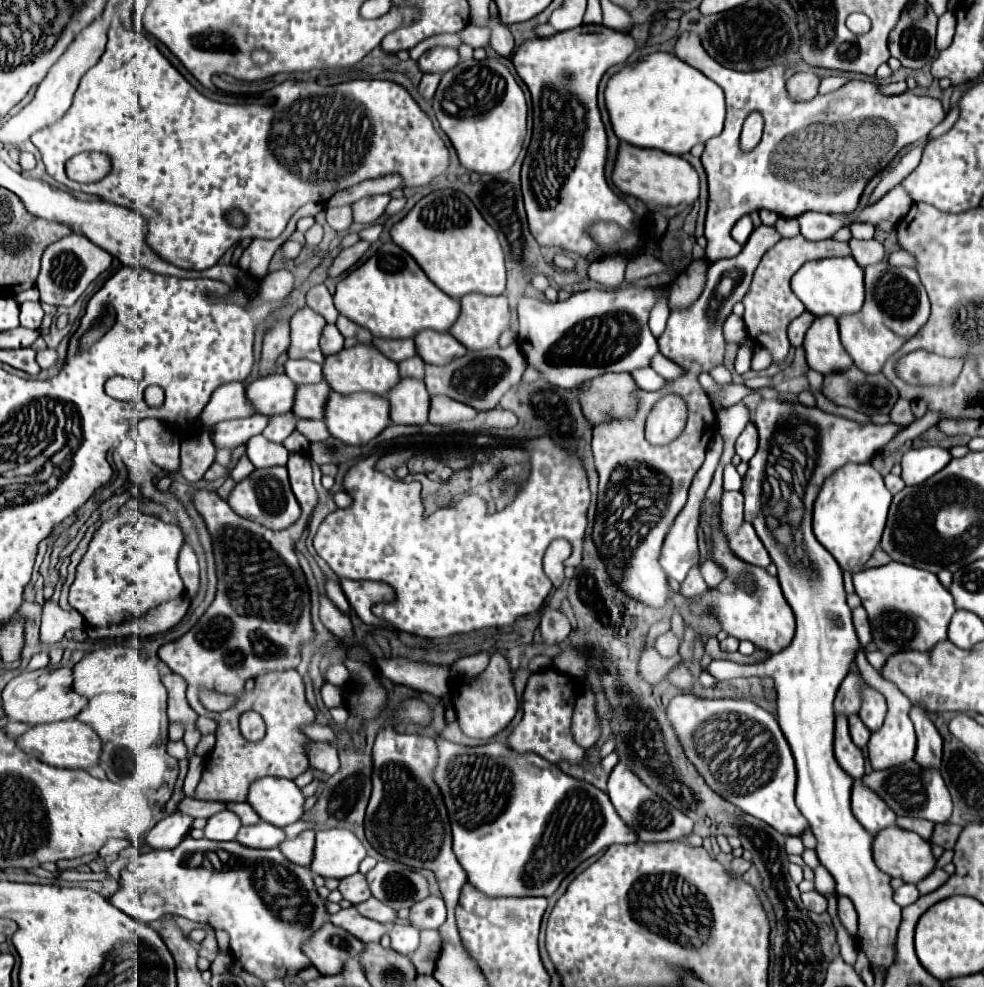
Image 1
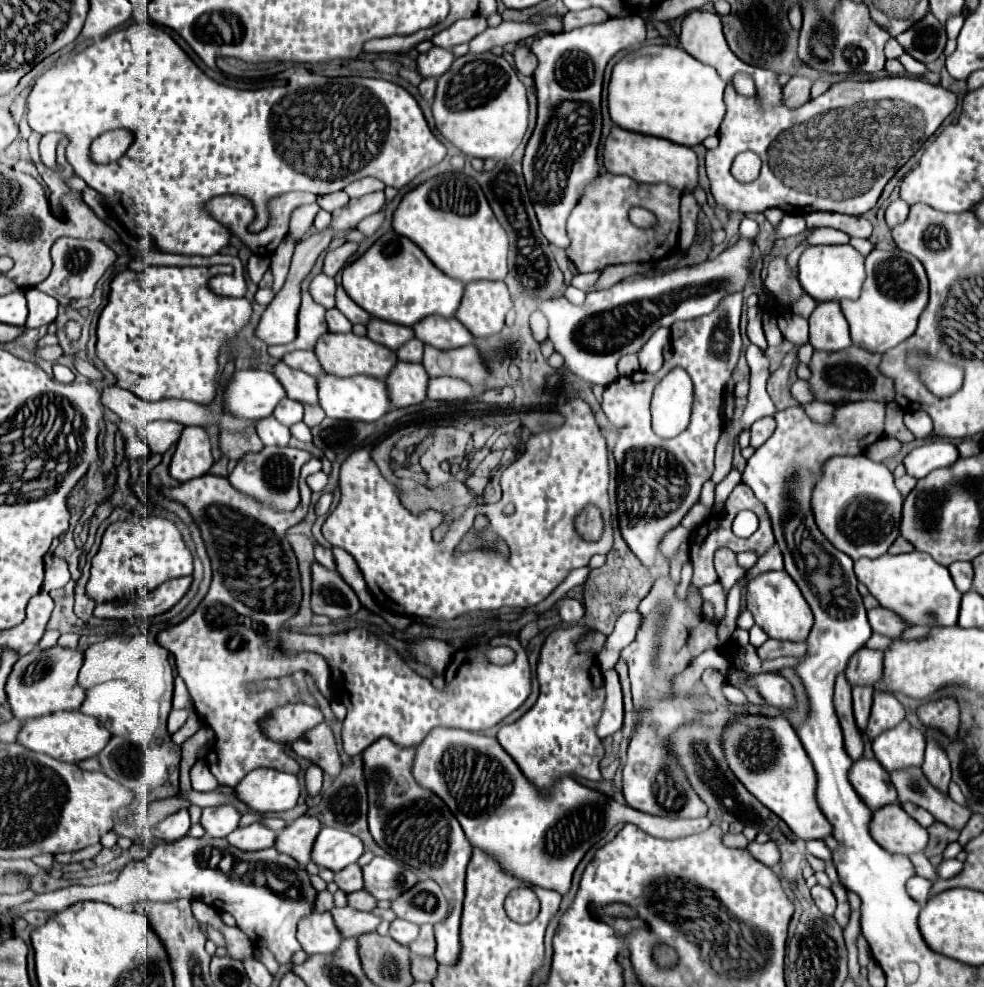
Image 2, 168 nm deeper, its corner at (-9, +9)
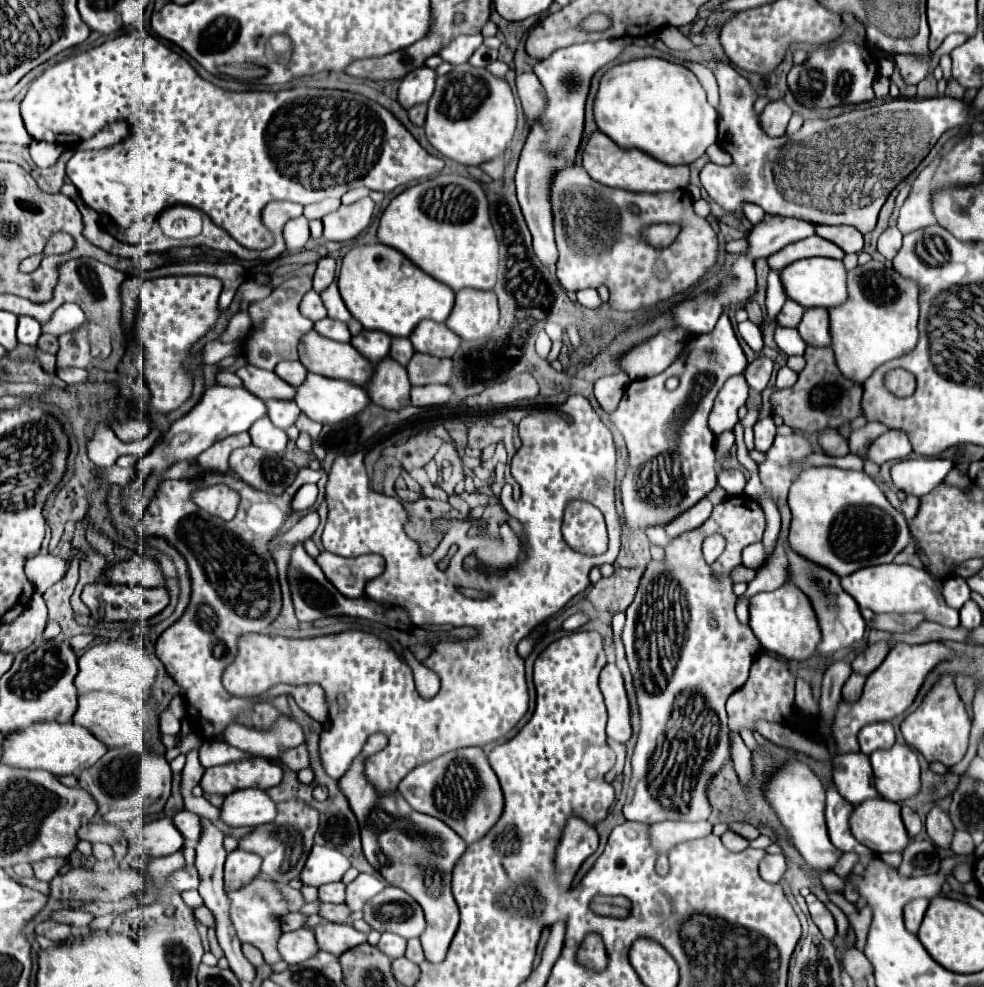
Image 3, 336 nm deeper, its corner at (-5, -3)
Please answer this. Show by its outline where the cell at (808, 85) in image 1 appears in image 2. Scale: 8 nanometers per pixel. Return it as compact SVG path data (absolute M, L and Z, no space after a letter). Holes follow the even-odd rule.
M793 76L785 86L783 86L783 100L787 108L799 108L809 100L809 90L811 90L811 80L803 76Z

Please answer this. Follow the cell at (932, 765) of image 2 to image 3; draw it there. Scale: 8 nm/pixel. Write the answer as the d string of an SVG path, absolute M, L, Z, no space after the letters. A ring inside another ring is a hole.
M935 804L931 808L931 812L927 814L927 820L925 820L925 826L927 826L929 838L939 848L949 848L949 840L953 838L953 822L951 822L949 814L941 806Z

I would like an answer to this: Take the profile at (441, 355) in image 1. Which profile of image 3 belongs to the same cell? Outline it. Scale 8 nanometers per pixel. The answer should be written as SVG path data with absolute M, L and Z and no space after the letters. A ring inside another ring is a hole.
M431 320L417 324L409 340L417 352L437 358L453 358L461 344L461 338L457 338L445 324L437 324Z

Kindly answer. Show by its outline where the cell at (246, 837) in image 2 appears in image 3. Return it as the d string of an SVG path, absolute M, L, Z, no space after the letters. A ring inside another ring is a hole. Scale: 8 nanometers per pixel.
M241 848L227 854L225 862L225 888L241 888L259 874L261 856L253 852L245 852Z

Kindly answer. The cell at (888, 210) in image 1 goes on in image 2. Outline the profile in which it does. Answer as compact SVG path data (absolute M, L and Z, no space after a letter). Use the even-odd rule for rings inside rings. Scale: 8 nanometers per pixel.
M895 200L885 210L885 222L889 228L895 228L897 224L901 224L907 218L907 214L909 214L909 206L903 200Z

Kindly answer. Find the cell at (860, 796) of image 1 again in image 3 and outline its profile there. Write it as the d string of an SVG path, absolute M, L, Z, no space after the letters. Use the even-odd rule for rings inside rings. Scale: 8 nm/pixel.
M863 752L841 754L833 758L833 782L839 794L853 806L871 798L881 798L873 784L873 770L869 756Z

